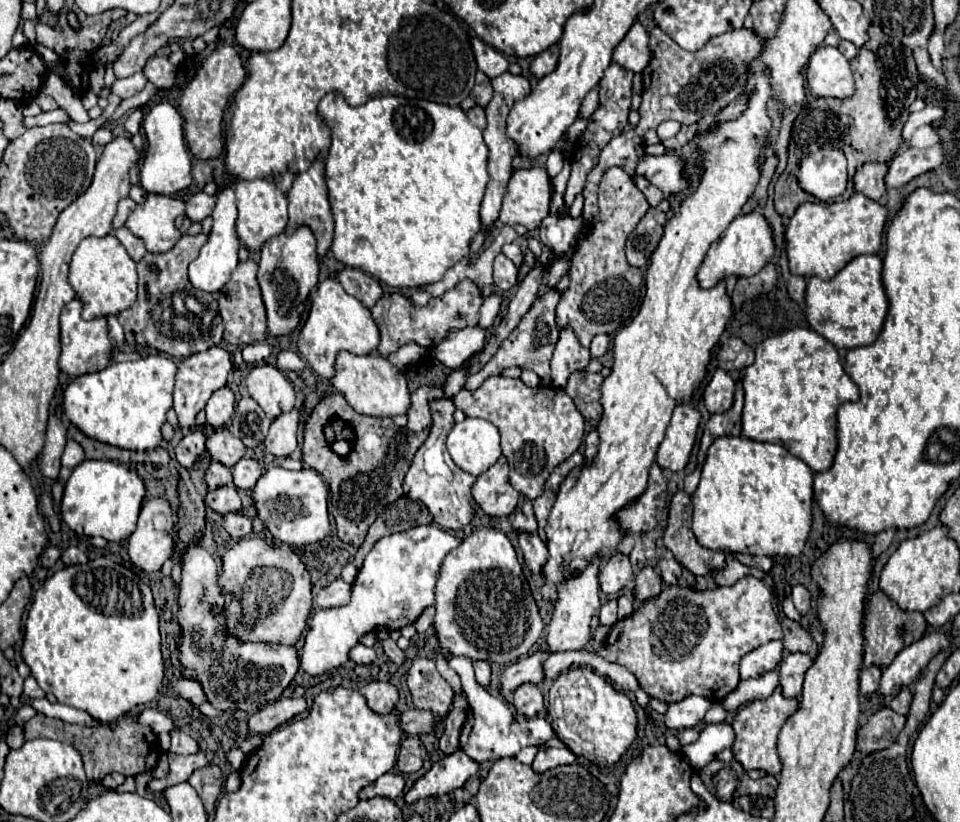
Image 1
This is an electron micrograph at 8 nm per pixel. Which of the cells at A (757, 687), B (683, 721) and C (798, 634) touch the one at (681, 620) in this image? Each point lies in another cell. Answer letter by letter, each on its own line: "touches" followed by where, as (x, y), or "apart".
A: touches (730, 691)
B: touches (693, 694)
C: touches (780, 626)

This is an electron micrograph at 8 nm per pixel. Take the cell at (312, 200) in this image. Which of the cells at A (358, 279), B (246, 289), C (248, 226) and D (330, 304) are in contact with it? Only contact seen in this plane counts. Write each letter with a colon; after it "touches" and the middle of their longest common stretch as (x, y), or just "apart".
A: apart
B: apart
C: touches (287, 211)
D: apart

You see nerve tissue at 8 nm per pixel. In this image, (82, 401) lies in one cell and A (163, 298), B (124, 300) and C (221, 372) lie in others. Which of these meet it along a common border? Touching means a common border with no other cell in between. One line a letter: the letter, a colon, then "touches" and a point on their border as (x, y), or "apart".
A: touches (166, 355)
B: apart
C: touches (174, 384)

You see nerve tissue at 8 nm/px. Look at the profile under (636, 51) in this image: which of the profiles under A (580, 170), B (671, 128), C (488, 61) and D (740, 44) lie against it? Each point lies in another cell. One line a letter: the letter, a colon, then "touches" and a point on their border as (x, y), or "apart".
A: touches (622, 67)
B: apart
C: apart
D: touches (649, 49)

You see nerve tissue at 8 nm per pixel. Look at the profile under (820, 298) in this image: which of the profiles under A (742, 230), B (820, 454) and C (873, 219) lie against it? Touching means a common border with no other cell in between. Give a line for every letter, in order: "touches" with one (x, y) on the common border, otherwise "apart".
A: apart
B: touches (822, 336)
C: touches (843, 266)

